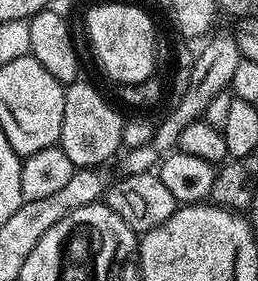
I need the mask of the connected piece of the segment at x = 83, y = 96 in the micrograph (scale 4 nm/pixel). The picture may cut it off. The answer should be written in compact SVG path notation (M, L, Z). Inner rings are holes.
M77 81L65 86L62 133L58 146L66 153L66 157L70 157L70 161L77 169L104 167L107 159L115 160L121 150L125 116L119 115L104 100L103 93L94 84L84 82Z

